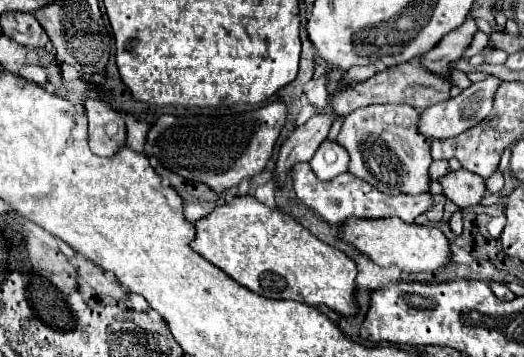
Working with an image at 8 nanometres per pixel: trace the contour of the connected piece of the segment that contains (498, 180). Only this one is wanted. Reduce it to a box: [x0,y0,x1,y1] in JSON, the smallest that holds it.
[486,169,504,193]

